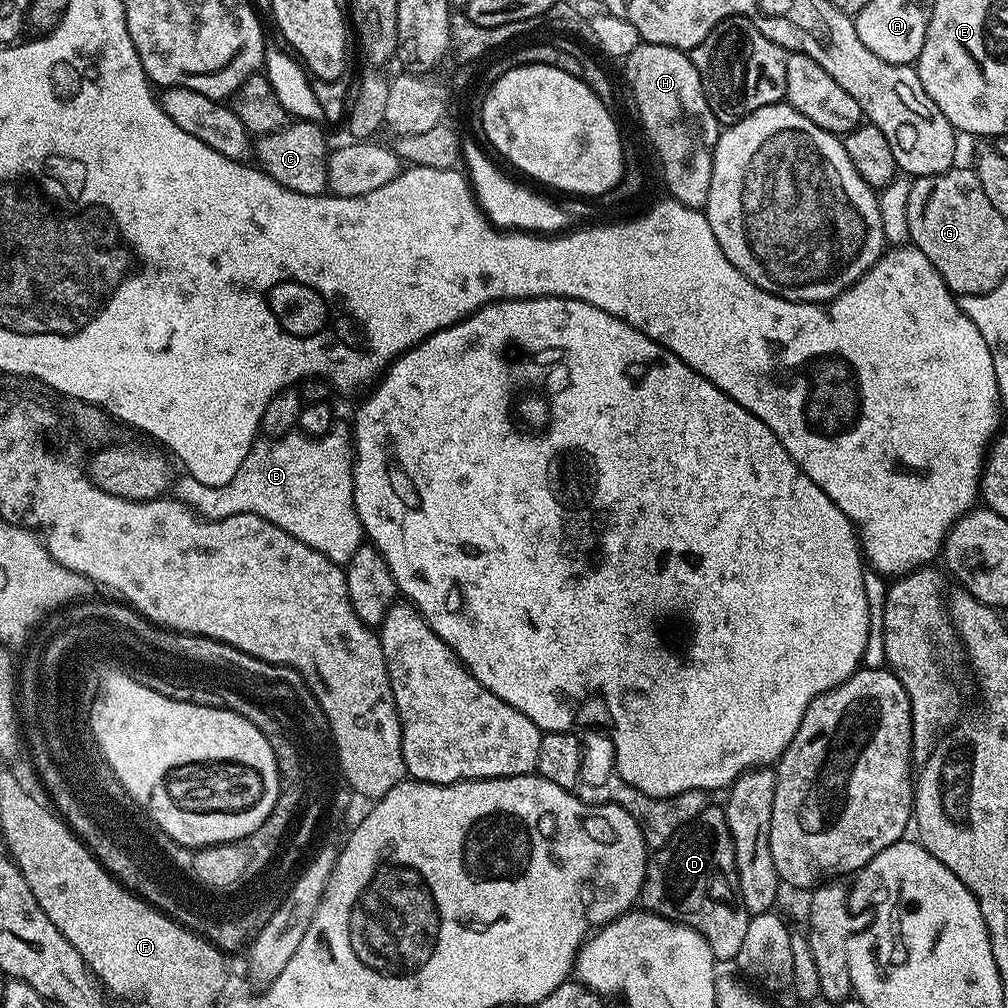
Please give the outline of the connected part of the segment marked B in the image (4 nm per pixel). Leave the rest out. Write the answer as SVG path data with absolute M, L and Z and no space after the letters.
M289 430L269 444L257 443L226 486L202 486L193 476L184 474L175 481L175 495L193 512L210 520L239 512L258 514L330 558L330 562L347 566L362 542L362 529L352 489L354 440L344 432L333 430L313 438Z

